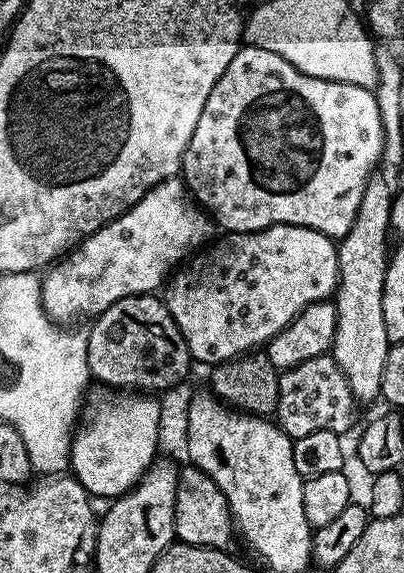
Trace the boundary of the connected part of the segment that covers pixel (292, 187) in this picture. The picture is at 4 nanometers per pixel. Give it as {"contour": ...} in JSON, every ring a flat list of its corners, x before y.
{"contour":[[242,46,238,48,231,64,215,82,211,94,207,94,207,106,203,106,203,114,199,114,199,122,195,126,195,134,191,134,191,142,187,142,185,157,181,160,180,175,186,188,194,200,209,213,214,225,226,233,258,232,271,226,290,224,303,226,311,230,319,230,324,236,340,238,351,230,355,218,359,214,359,202,363,202,363,190,367,190,369,181,374,179,384,154,384,126,380,118,380,110,374,93,358,84,344,84,338,80,324,80,303,74,287,58,275,54,266,48]]}

